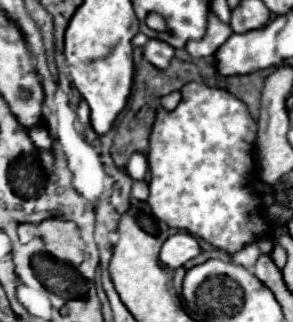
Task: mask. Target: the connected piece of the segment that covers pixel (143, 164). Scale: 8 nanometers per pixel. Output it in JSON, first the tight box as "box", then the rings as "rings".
{"box":[125,153,147,181],"rings":[[[141,153],[131,155],[125,171],[127,171],[127,175],[129,175],[133,181],[145,179],[145,177],[147,177],[147,159],[145,159],[145,155],[141,155]]]}

